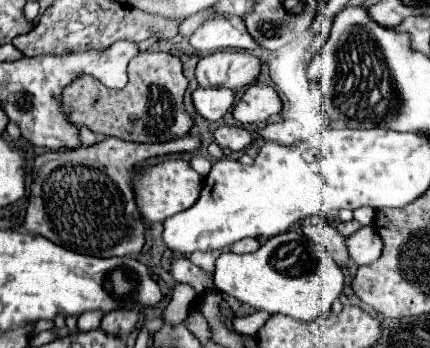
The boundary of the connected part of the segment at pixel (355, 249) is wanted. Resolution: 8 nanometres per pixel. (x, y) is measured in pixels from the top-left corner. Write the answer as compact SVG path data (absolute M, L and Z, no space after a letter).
M362 227L346 239L346 249L348 249L350 259L358 267L362 267L362 265L368 265L380 257L382 239L374 231L374 227Z

